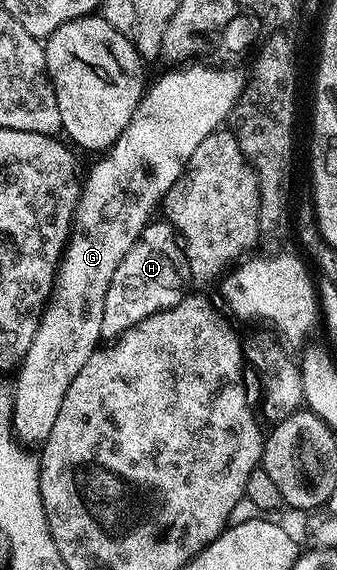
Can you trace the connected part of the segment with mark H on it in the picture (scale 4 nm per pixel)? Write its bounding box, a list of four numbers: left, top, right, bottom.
[101,221,187,341]

